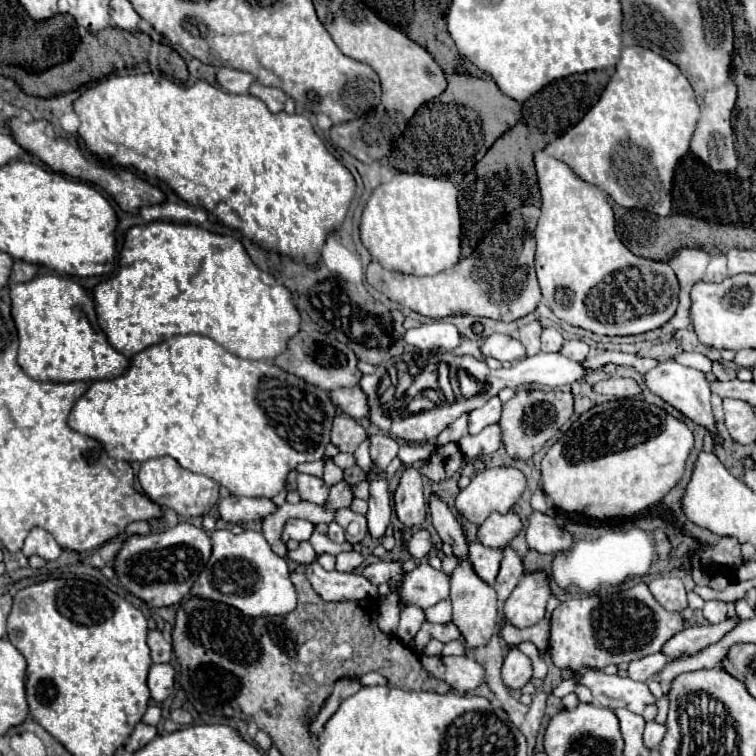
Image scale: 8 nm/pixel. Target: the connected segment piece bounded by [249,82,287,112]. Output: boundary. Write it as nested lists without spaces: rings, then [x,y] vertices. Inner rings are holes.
[[[253,82],[249,86],[249,94],[251,96],[257,96],[259,100],[265,102],[265,106],[271,110],[271,112],[281,112],[283,110],[283,104],[287,100],[287,96],[279,90],[279,88],[271,88],[271,86],[263,86],[259,82]]]

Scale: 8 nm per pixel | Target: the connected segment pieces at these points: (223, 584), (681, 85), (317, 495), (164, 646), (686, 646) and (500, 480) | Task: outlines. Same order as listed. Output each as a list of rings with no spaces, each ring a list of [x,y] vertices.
[[[215,530],[211,534],[211,544],[211,558],[191,588],[193,596],[221,600],[247,616],[283,616],[297,606],[297,594],[289,580],[287,560],[271,550],[261,532],[243,530],[241,534],[233,534],[231,530]]]
[[[629,46],[623,48],[615,74],[611,76],[599,102],[583,116],[577,126],[551,142],[545,148],[545,154],[565,162],[575,172],[575,176],[609,194],[619,206],[647,210],[657,216],[669,216],[673,172],[679,158],[683,158],[689,150],[689,140],[695,132],[697,120],[699,106],[695,102],[695,92],[681,70],[649,48]]]
[[[297,474],[297,492],[303,500],[313,504],[325,504],[329,496],[329,488],[325,486],[323,478],[311,474]]]
[[[151,630],[151,632],[149,632],[149,636],[147,636],[147,646],[149,646],[149,650],[151,650],[151,660],[153,660],[155,664],[169,662],[171,654],[173,654],[173,648],[171,648],[171,642],[167,642],[159,630]]]
[[[727,618],[721,624],[709,624],[709,626],[689,626],[675,634],[671,640],[665,642],[661,652],[673,660],[689,654],[697,654],[699,650],[707,648],[709,644],[715,644],[721,640],[727,632],[731,632],[739,624],[739,618]]]
[[[493,466],[493,468],[485,468],[481,472],[477,472],[471,478],[471,484],[459,492],[455,506],[457,506],[461,516],[465,516],[471,522],[481,524],[491,512],[499,512],[499,514],[511,512],[513,504],[519,500],[523,490],[525,490],[525,474],[519,468],[515,468],[515,466]]]

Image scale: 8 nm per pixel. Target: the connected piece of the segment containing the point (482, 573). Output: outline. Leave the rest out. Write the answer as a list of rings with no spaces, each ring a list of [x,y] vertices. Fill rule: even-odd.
[[[471,542],[469,544],[469,562],[475,570],[475,574],[487,582],[489,586],[493,586],[497,572],[499,572],[499,562],[501,562],[501,550],[493,550],[493,548],[485,548],[479,542]]]

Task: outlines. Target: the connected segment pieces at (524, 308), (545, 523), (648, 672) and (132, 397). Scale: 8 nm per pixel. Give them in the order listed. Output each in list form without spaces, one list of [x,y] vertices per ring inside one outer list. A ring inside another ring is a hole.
[[[521,206],[519,210],[513,210],[503,222],[493,228],[491,240],[485,242],[481,254],[471,254],[469,258],[459,260],[457,266],[439,272],[437,276],[417,278],[399,272],[389,272],[377,260],[373,260],[367,266],[367,282],[377,292],[385,294],[389,300],[433,320],[467,314],[513,322],[531,314],[541,302],[541,292],[533,268],[533,230],[537,226],[537,218],[537,206]]]
[[[533,512],[527,520],[529,524],[525,530],[525,540],[531,550],[537,550],[541,554],[549,554],[549,552],[555,554],[555,552],[565,552],[571,548],[573,544],[571,534],[559,528],[553,518],[541,512]]]
[[[653,654],[653,656],[645,656],[641,660],[633,660],[627,668],[629,678],[637,680],[637,682],[647,682],[649,678],[653,678],[655,674],[659,674],[663,670],[663,666],[667,664],[667,658],[661,654]]]
[[[187,334],[187,336],[173,336],[165,342],[153,344],[141,352],[137,352],[131,362],[129,368],[113,378],[113,380],[97,380],[89,386],[89,390],[75,402],[75,406],[71,408],[71,414],[67,418],[69,428],[73,428],[79,434],[85,434],[89,438],[95,438],[97,442],[103,444],[103,448],[107,448],[107,454],[115,460],[125,460],[125,462],[145,462],[151,458],[159,458],[159,456],[171,456],[175,458],[183,468],[195,472],[195,474],[205,474],[211,480],[215,480],[217,484],[225,486],[233,496],[251,496],[251,498],[273,498],[275,494],[279,494],[285,486],[285,478],[291,470],[295,470],[297,464],[301,462],[309,462],[309,460],[319,460],[325,452],[325,446],[329,444],[329,432],[331,432],[331,424],[335,418],[335,408],[333,404],[329,404],[329,394],[317,386],[305,384],[305,380],[283,372],[281,368],[277,368],[271,362],[265,360],[245,360],[239,358],[231,352],[227,352],[225,348],[221,348],[217,342],[213,342],[207,336],[199,336],[199,334]]]

